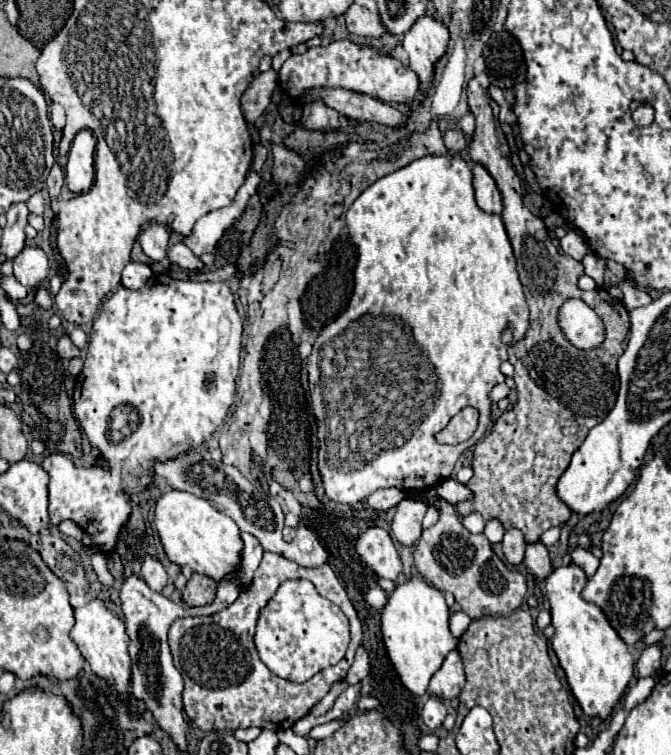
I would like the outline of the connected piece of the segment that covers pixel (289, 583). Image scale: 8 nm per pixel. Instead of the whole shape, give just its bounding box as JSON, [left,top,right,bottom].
[255,579,349,683]

